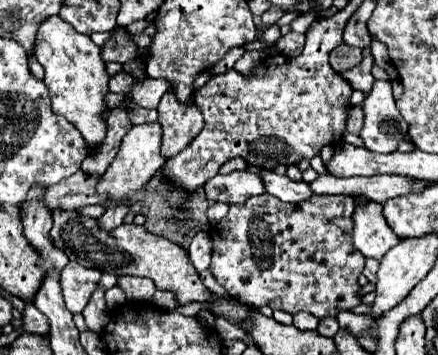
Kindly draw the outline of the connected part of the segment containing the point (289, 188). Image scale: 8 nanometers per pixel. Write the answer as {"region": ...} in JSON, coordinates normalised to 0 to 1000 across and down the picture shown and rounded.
{"region":[[[598,476],[594,499],[603,510],[607,544],[635,555],[639,566],[676,572],[676,566],[694,566],[694,561],[703,561],[712,549],[703,515],[694,515],[694,510],[676,515],[676,510],[658,504],[653,493],[635,493],[635,487],[612,482],[612,476]]]}

